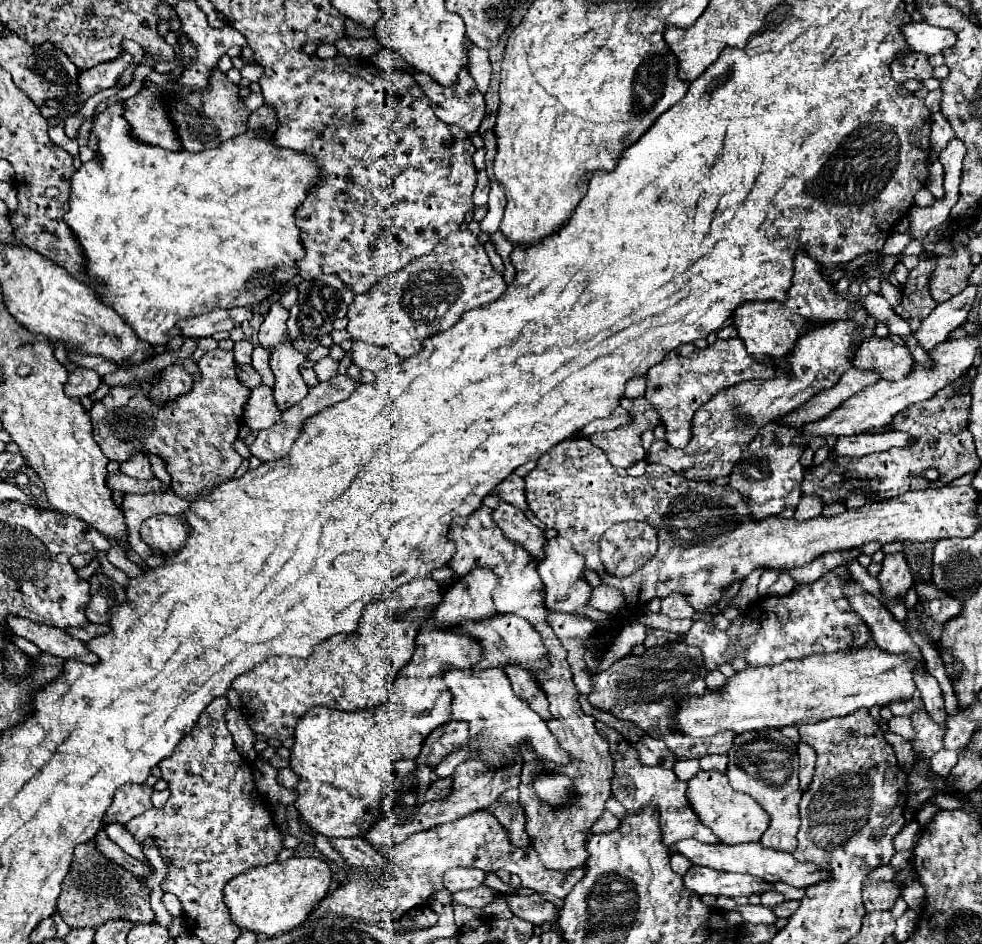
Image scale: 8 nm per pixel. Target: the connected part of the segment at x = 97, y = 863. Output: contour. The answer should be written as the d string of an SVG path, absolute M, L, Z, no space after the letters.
M81 844L75 848L69 872L63 880L57 910L71 928L97 928L97 924L103 924L109 918L125 918L135 924L155 920L149 906L149 888L139 884L131 872L101 856L91 844Z

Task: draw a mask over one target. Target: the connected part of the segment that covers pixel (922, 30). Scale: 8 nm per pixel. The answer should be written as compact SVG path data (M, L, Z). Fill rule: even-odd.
M909 22L901 32L915 52L925 54L939 54L957 42L957 36L949 28L937 28L927 22Z

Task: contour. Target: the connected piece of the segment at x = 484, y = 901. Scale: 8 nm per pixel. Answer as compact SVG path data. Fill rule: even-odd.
M485 886L485 888L477 888L473 892L455 892L453 894L453 900L459 902L459 904L465 904L465 906L483 908L483 906L487 906L493 900L495 894L497 894L495 890L491 890L491 888Z

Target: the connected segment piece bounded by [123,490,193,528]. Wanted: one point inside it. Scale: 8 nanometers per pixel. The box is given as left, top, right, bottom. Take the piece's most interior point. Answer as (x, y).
(137, 508)

